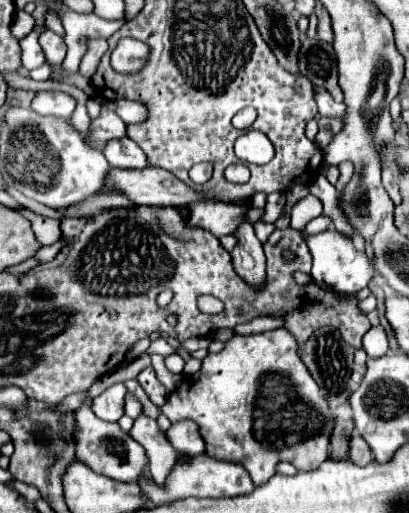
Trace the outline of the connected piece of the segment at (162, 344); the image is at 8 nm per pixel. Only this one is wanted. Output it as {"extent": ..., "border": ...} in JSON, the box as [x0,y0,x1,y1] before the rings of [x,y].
{"extent":[147,338,177,356],"border":[[[157,338],[157,340],[153,340],[151,342],[151,346],[149,346],[149,350],[147,350],[149,354],[153,354],[153,352],[157,352],[157,354],[161,354],[161,356],[169,356],[169,354],[175,354],[177,352],[177,348],[171,348],[163,338]]]}

